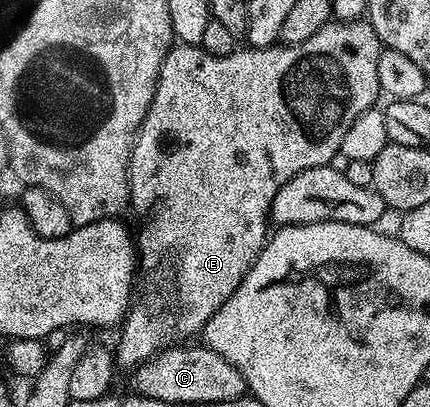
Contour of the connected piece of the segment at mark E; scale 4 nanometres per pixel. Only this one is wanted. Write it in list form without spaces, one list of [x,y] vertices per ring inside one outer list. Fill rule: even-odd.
[[[332,21],[325,24],[321,29],[317,29],[317,33],[313,33],[313,37],[309,37],[309,41],[301,41],[300,43],[293,43],[290,45],[272,45],[270,47],[251,47],[250,49],[236,49],[233,53],[229,53],[225,57],[217,57],[209,54],[208,51],[203,50],[199,45],[175,45],[171,48],[163,67],[160,69],[159,79],[155,83],[155,96],[149,105],[149,113],[145,117],[145,121],[139,127],[139,134],[135,136],[135,144],[131,150],[131,162],[127,165],[127,180],[131,186],[131,197],[129,200],[130,210],[136,211],[139,215],[148,215],[149,218],[144,221],[143,228],[140,229],[139,235],[137,231],[137,263],[140,268],[143,267],[147,271],[155,271],[163,263],[163,255],[168,255],[169,258],[175,259],[175,308],[170,311],[167,307],[162,307],[161,304],[145,300],[144,303],[139,301],[132,302],[131,309],[127,313],[127,318],[123,320],[121,326],[118,328],[119,344],[113,347],[113,358],[120,368],[128,367],[134,369],[139,364],[152,359],[154,355],[158,355],[160,351],[178,344],[186,335],[198,336],[203,330],[203,326],[209,321],[209,317],[213,317],[213,313],[217,313],[217,309],[221,309],[221,305],[225,305],[225,301],[229,301],[229,297],[237,289],[237,285],[245,277],[245,273],[253,265],[253,261],[257,261],[257,257],[261,253],[264,243],[269,238],[269,216],[271,213],[271,202],[273,197],[277,197],[277,193],[283,185],[293,177],[297,177],[297,173],[301,173],[305,169],[313,169],[314,167],[326,167],[331,158],[335,154],[342,152],[343,142],[345,141],[345,133],[349,133],[349,125],[353,125],[353,121],[357,121],[357,117],[361,117],[361,113],[372,110],[376,106],[375,98],[380,98],[381,92],[379,90],[379,82],[377,81],[377,57],[381,50],[381,44],[377,36],[375,36],[374,29],[371,28],[370,22],[367,21]]]

